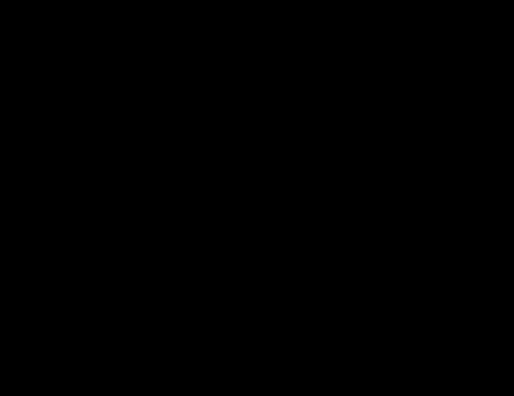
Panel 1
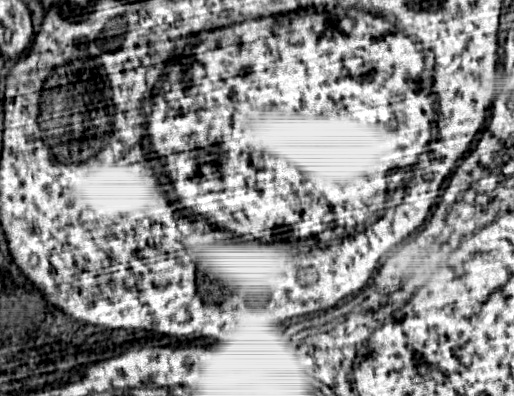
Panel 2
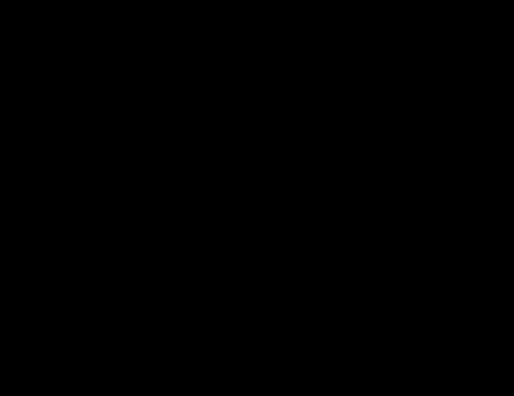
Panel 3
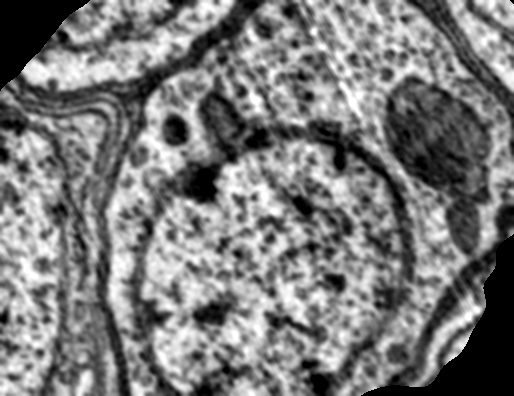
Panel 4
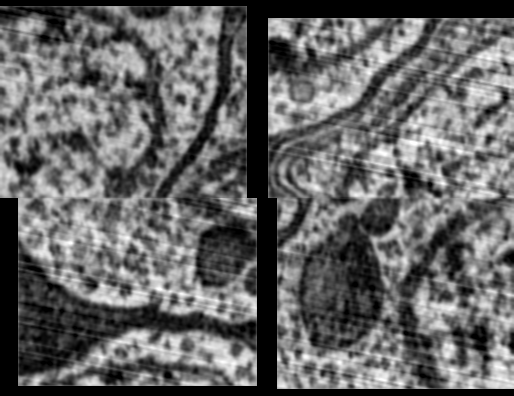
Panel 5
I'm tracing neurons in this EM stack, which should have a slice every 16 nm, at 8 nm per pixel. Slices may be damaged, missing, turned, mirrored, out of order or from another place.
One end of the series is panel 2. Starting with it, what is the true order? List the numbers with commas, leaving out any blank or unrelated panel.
2, 5, 4

